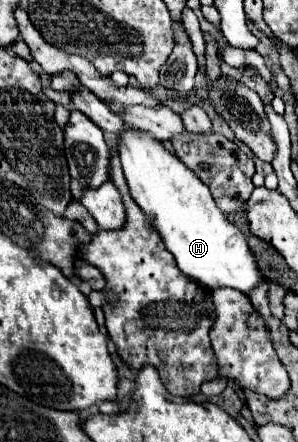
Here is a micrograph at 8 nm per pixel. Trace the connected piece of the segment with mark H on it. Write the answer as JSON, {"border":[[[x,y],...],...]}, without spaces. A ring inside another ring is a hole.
{"border":[[[129,130],[119,138],[117,150],[133,200],[147,216],[149,226],[161,234],[177,268],[207,290],[227,286],[249,296],[263,282],[263,276],[247,238],[219,210],[211,190],[153,136]]]}

